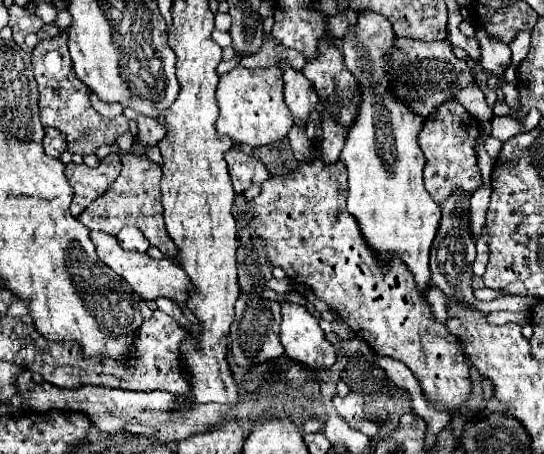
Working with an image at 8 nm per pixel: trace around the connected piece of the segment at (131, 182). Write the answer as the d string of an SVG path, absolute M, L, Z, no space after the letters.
M122 154L122 172L120 176L112 182L112 186L100 196L96 198L80 216L78 220L88 228L88 230L104 230L112 236L118 234L120 228L124 226L134 226L138 228L146 240L150 242L150 246L156 246L164 258L168 260L176 260L176 244L172 242L172 238L166 232L166 224L164 224L164 208L162 208L162 194L160 194L160 176L162 176L162 166L152 162L148 156L144 154Z

